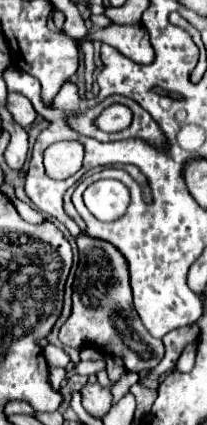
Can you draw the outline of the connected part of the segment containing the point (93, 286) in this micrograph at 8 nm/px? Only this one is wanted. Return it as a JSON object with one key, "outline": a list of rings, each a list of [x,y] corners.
{"outline":[[[84,231],[76,237],[76,245],[80,251],[80,263],[72,293],[72,313],[60,329],[60,341],[70,347],[80,347],[82,343],[96,345],[104,353],[122,357],[126,369],[134,373],[156,367],[164,357],[164,345],[148,335],[132,305],[126,305],[126,299],[132,299],[132,291],[124,255],[114,245],[94,239]]]}

